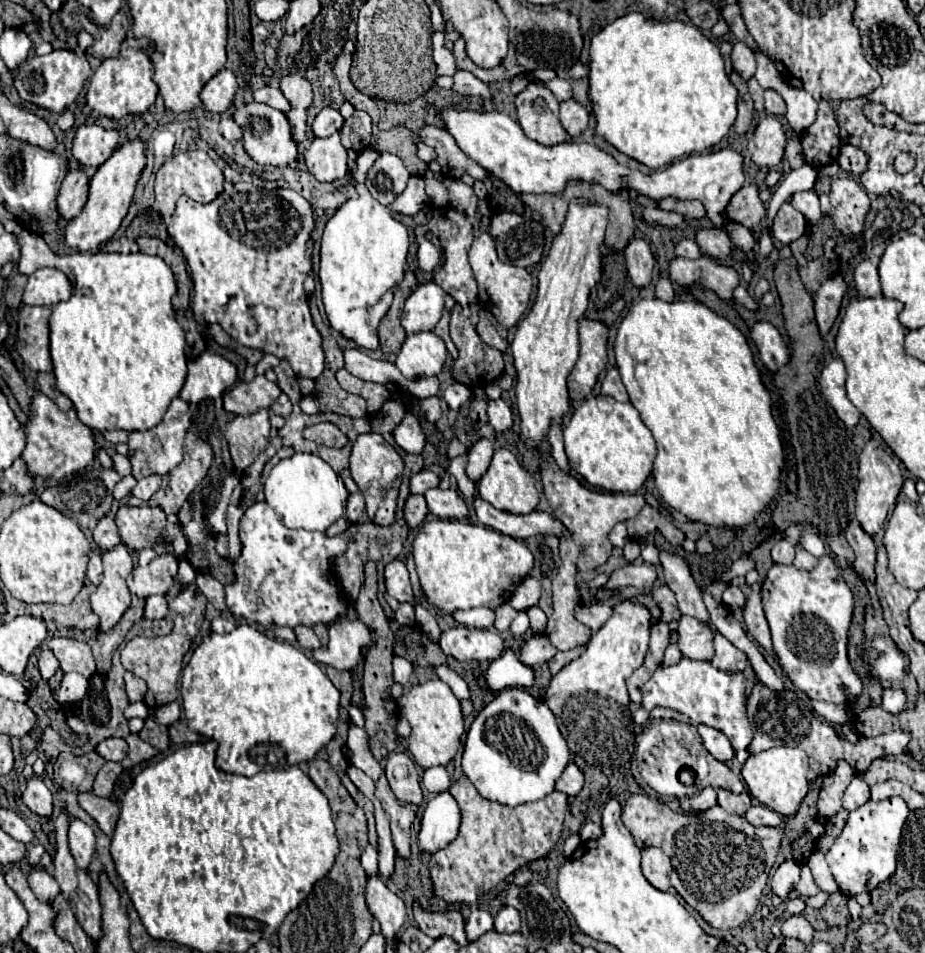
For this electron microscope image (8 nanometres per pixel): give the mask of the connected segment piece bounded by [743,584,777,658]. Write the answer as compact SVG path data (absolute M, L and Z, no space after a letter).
M753 584L751 586L751 594L749 594L749 598L747 598L747 604L745 604L745 608L743 608L743 616L745 616L745 624L747 624L747 628L749 628L749 632L751 632L751 636L773 656L773 658L777 658L775 656L775 652L773 652L773 644L771 644L771 634L769 634L769 626L767 626L767 620L765 620L765 614L763 614L763 606L761 606L761 586L759 584Z

